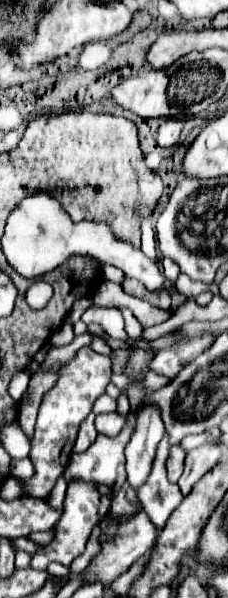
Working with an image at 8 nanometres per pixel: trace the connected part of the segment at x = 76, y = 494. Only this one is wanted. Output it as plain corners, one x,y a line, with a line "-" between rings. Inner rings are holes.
75,479
75,481
69,483
67,495
65,495
65,501
63,501
63,517
55,525
55,537
49,545
41,547
41,551
33,555
33,559
31,559
33,569
45,569
51,561
57,561
61,565
71,565
71,561
85,551
85,543
89,541
91,531
101,521
99,495
101,495
101,489
95,489
95,485
89,483
89,481

